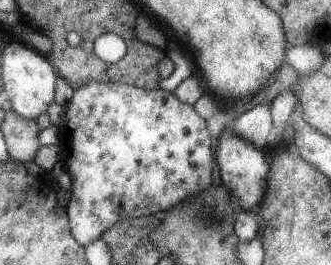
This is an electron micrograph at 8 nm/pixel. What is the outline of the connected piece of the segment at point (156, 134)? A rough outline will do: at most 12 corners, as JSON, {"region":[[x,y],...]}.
{"region":[[93,81],[60,126],[81,247],[213,175],[173,92]]}

